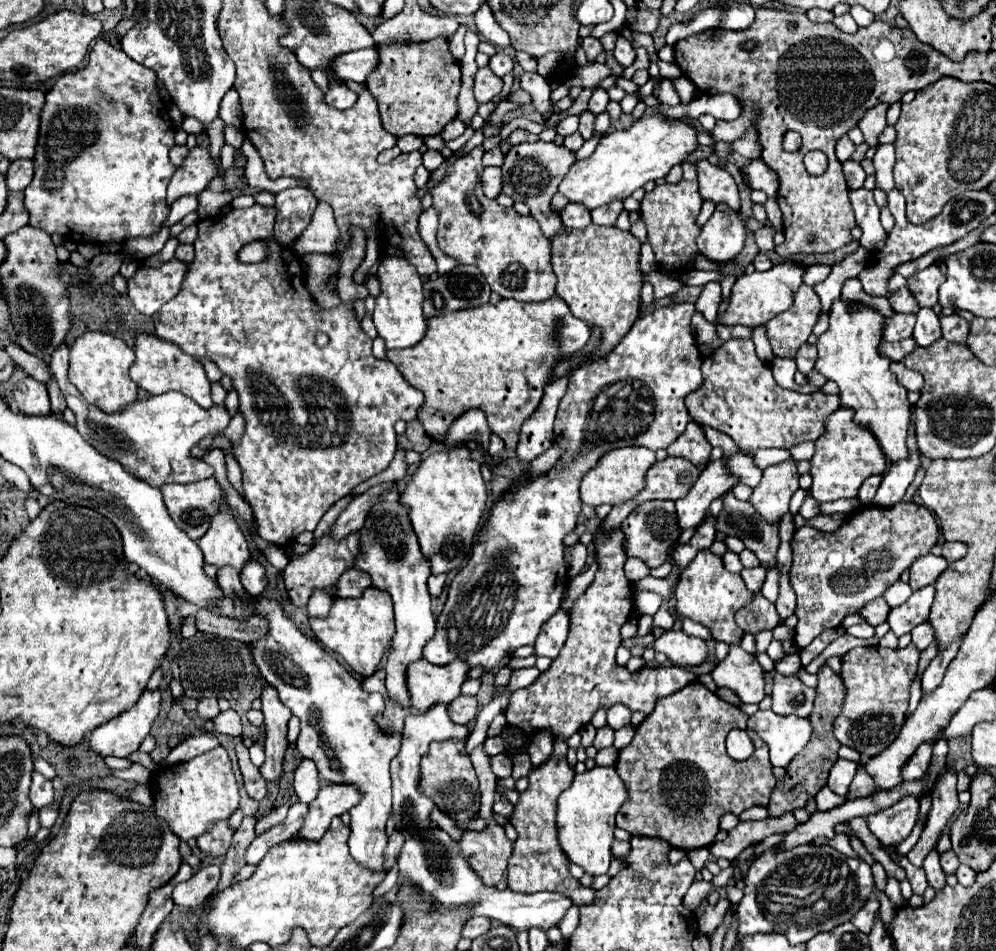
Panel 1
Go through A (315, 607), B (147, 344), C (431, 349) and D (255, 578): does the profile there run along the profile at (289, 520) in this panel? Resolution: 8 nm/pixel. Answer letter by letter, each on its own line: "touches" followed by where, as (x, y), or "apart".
A: apart
B: touches (178, 345)
C: touches (410, 384)
D: apart

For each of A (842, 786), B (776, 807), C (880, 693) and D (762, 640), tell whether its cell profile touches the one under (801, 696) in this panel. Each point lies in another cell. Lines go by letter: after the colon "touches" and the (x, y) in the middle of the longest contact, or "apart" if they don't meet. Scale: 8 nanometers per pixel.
A: apart
B: touches (813, 703)
C: apart
D: apart

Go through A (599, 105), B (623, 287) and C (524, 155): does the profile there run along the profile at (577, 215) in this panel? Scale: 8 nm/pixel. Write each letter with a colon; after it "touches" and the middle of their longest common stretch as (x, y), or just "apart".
A: apart
B: touches (579, 229)
C: touches (561, 220)

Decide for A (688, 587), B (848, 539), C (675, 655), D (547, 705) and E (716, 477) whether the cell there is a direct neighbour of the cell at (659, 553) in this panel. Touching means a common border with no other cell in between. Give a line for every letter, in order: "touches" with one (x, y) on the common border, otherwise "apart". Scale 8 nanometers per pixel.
A: apart
B: apart
C: apart
D: touches (624, 540)
E: touches (676, 517)

